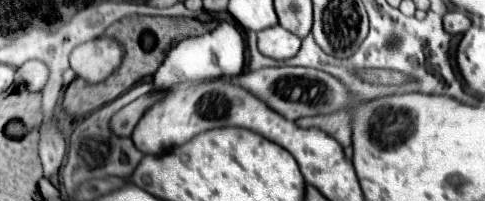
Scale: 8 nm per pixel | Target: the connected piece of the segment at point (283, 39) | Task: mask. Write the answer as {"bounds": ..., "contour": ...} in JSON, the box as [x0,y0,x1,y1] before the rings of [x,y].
{"bounds":[257,26,301,60],"contour":[[[271,26],[271,28],[265,28],[257,34],[259,38],[259,50],[265,54],[265,56],[271,56],[271,58],[279,58],[279,60],[287,60],[287,58],[293,58],[295,52],[299,52],[301,48],[301,38],[295,36],[293,32],[285,30],[283,26]]]}

